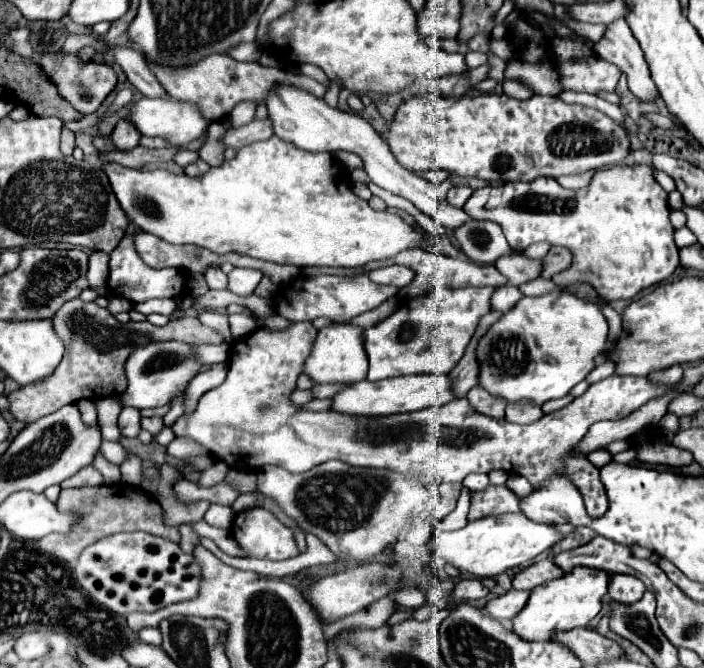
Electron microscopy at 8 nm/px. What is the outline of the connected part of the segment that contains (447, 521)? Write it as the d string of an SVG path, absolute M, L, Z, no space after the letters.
M464 488L462 490L462 496L458 500L458 506L452 514L448 514L440 524L438 524L438 530L458 530L462 528L468 520L466 520L466 514L468 514L468 508L470 508L470 490Z

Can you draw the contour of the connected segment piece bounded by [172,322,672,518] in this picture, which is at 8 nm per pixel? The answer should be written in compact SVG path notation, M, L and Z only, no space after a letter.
M294 322L286 332L264 332L264 328L258 328L256 332L248 334L246 338L236 340L232 344L230 352L230 364L228 364L228 376L226 380L216 386L214 390L206 392L192 414L180 416L172 424L172 432L176 436L188 436L200 446L204 446L210 454L226 462L230 468L236 468L236 460L244 460L248 468L262 468L262 466L280 466L290 472L306 472L314 468L316 464L322 464L326 460L342 460L350 466L366 466L366 468L390 468L394 472L410 472L414 480L438 486L442 482L462 482L472 472L492 472L492 470L506 470L510 474L524 476L532 486L542 484L546 476L552 476L554 472L562 472L574 480L578 490L584 494L586 510L590 516L602 516L602 512L608 510L608 498L604 492L604 486L600 482L598 468L588 460L586 454L576 454L576 446L586 436L588 428L594 422L600 420L620 420L626 418L630 412L646 404L650 398L660 396L666 392L666 388L672 386L652 386L652 384L638 384L636 380L648 380L640 376L610 376L598 384L592 384L584 396L576 398L572 404L568 404L562 410L546 414L542 420L522 426L512 424L506 420L494 420L490 416L484 416L476 412L468 398L454 400L454 404L446 404L442 408L426 408L418 412L406 412L406 414L392 414L392 416L350 416L350 414L338 414L334 410L324 412L308 412L296 404L292 404L290 394L296 390L296 380L300 376L300 370L310 356L316 328L312 324L298 324Z

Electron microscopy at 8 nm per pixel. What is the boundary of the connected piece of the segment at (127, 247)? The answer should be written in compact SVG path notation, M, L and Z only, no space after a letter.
M126 234L116 250L110 254L110 276L108 286L114 294L126 296L132 302L146 302L150 298L180 298L188 292L186 288L186 276L178 268L150 268L142 262L142 258L136 252L134 236Z

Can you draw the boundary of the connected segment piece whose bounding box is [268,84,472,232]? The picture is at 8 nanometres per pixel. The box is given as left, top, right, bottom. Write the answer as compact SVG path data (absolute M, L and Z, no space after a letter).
M276 84L268 92L268 116L274 122L274 134L282 140L294 142L298 148L308 152L334 152L334 150L348 150L358 154L364 160L364 170L368 172L370 180L378 184L380 188L402 196L410 200L420 212L426 212L432 216L440 226L444 226L448 232L454 232L456 228L464 226L472 218L462 210L446 200L446 184L434 186L428 180L422 180L414 172L402 168L398 160L394 160L392 152L386 148L386 142L380 138L380 134L370 126L368 120L364 120L356 112L344 112L338 108L328 106L322 98L316 98L314 94L306 92L304 88L292 86L292 84Z

